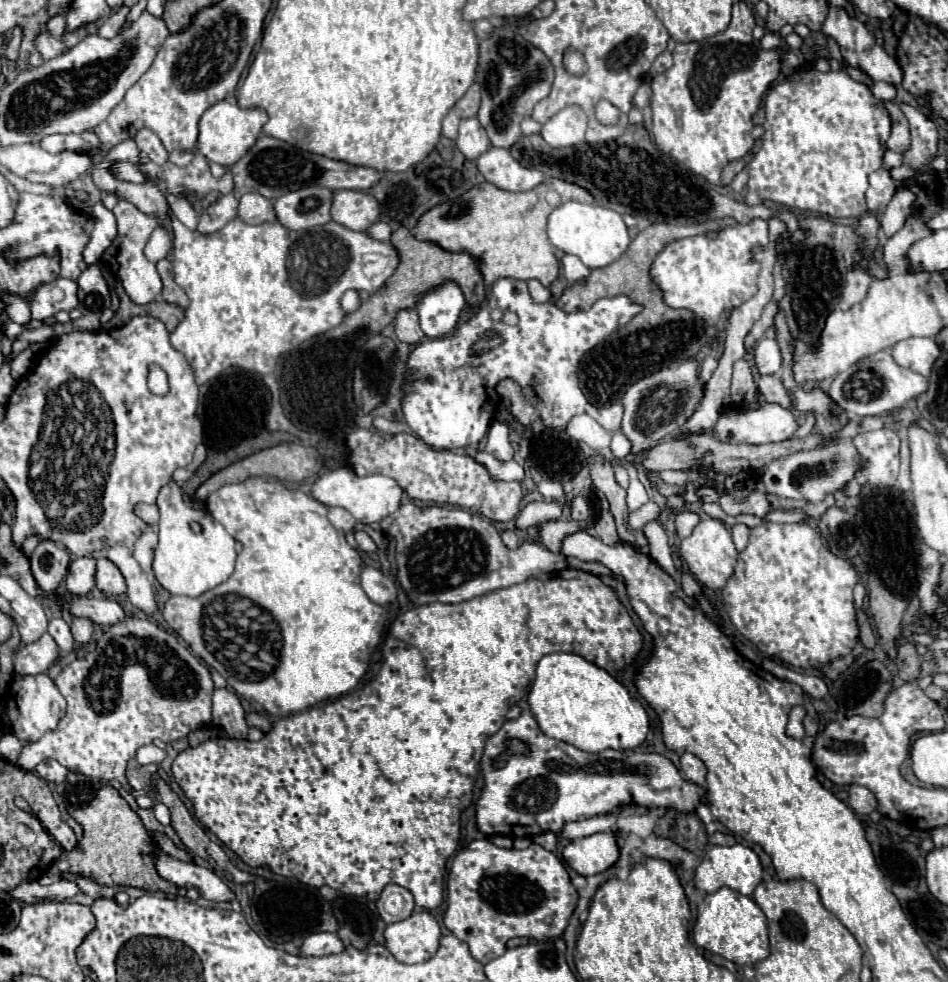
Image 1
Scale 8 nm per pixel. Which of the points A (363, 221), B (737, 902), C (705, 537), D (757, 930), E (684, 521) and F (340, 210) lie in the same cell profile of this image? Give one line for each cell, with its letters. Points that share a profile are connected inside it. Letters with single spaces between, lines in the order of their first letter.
A F
B D
C
E

